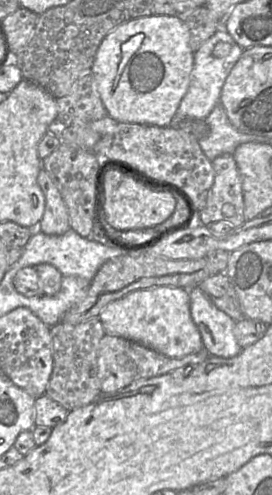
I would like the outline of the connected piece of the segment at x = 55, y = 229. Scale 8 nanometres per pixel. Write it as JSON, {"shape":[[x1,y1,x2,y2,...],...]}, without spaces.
{"shape":[[41,169,37,182,45,196,45,211,37,228,47,235,62,235,70,229,69,214,62,196,48,173]]}

